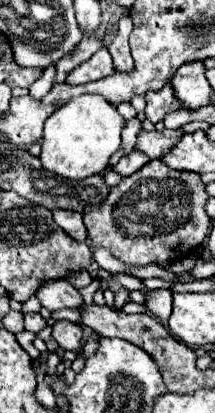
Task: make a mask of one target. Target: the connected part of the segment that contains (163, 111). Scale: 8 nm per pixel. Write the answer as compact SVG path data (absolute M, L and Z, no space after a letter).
M166 84L166 86L164 86L162 90L158 90L158 92L148 92L148 94L146 94L146 110L144 110L144 114L146 114L146 118L148 118L152 124L162 122L164 116L166 116L168 112L174 112L174 110L178 110L178 102L176 102L176 98L174 98L174 94L172 94L170 84Z

